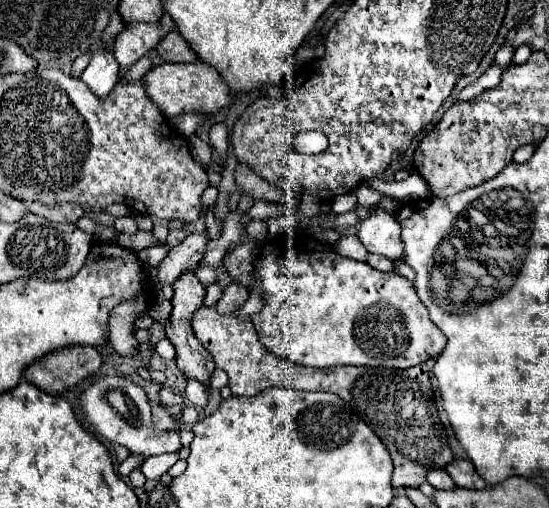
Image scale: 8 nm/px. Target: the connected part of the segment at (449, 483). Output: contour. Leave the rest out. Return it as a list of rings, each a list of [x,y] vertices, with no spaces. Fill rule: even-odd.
[[[433,468],[433,470],[429,470],[429,474],[427,474],[427,480],[433,484],[433,488],[445,488],[445,490],[453,490],[455,488],[455,484],[453,484],[453,480],[449,478],[449,474],[443,470],[443,468]]]

